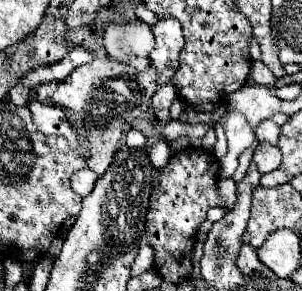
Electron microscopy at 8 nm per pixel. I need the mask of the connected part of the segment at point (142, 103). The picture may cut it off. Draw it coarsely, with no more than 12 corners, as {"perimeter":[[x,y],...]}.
{"perimeter":[[106,57],[38,87],[42,103],[86,127],[88,169],[112,163],[126,119],[148,111],[160,83]]}

